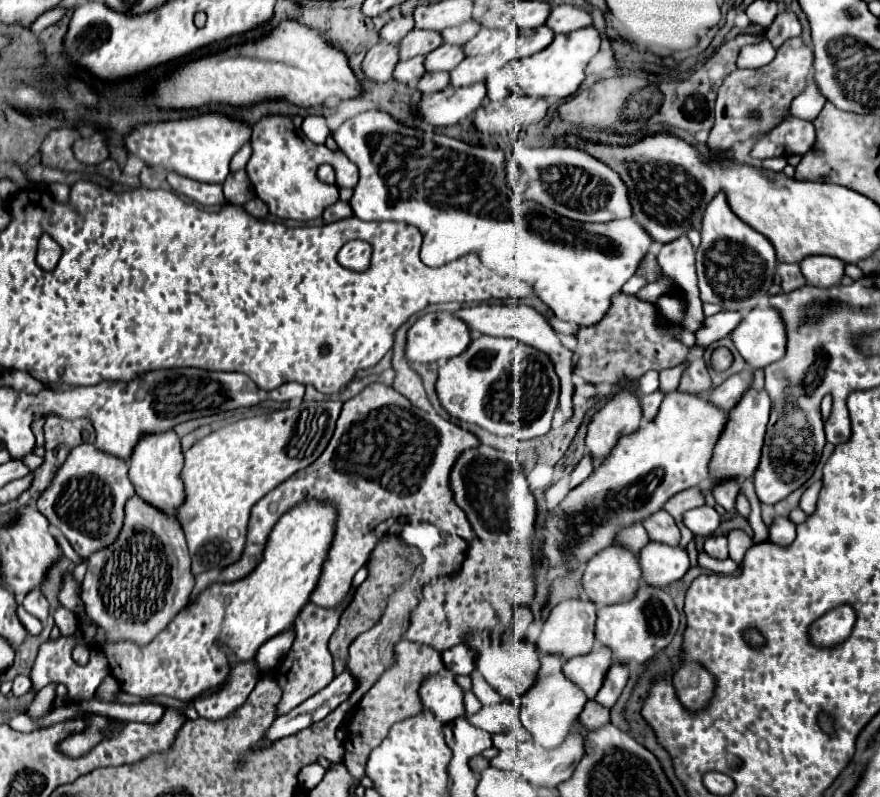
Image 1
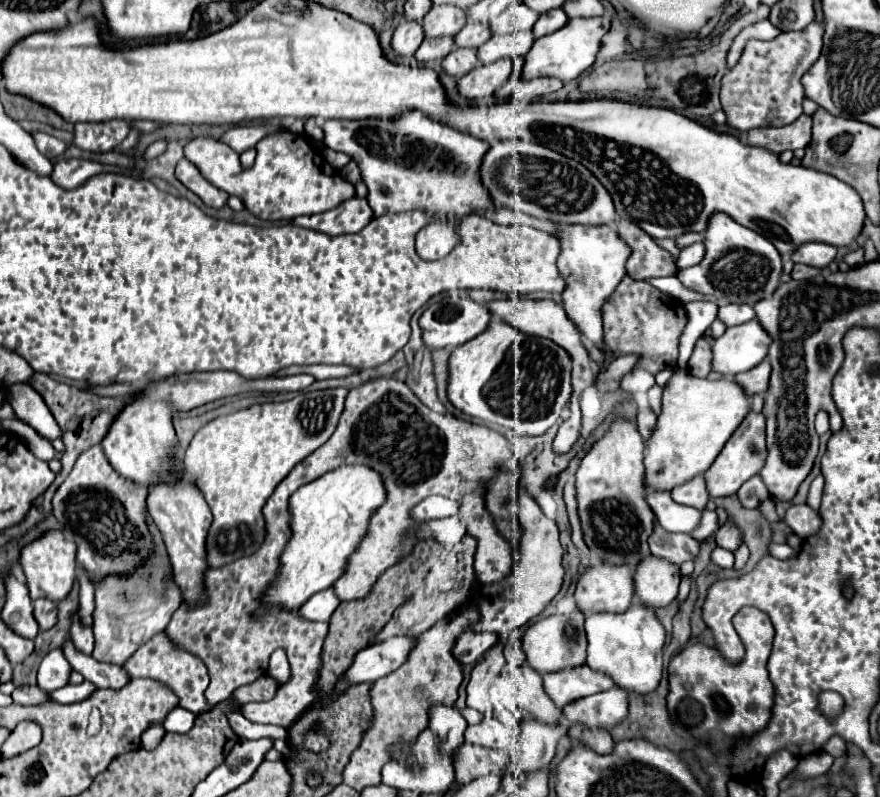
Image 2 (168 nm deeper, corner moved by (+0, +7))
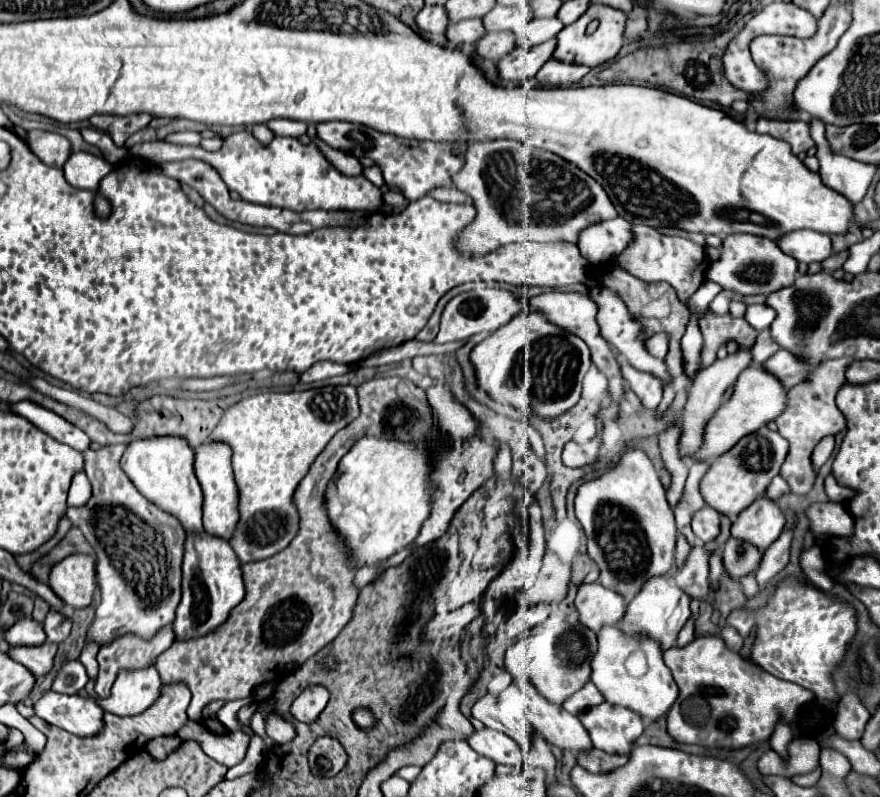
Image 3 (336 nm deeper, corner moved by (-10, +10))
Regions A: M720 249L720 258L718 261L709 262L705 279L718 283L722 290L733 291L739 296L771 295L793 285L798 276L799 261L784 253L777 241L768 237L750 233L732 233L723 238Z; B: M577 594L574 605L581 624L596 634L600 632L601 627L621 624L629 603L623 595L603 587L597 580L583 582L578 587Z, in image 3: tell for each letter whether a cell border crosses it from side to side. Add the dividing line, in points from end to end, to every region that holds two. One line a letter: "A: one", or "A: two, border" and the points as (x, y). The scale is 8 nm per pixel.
A: one
B: one

